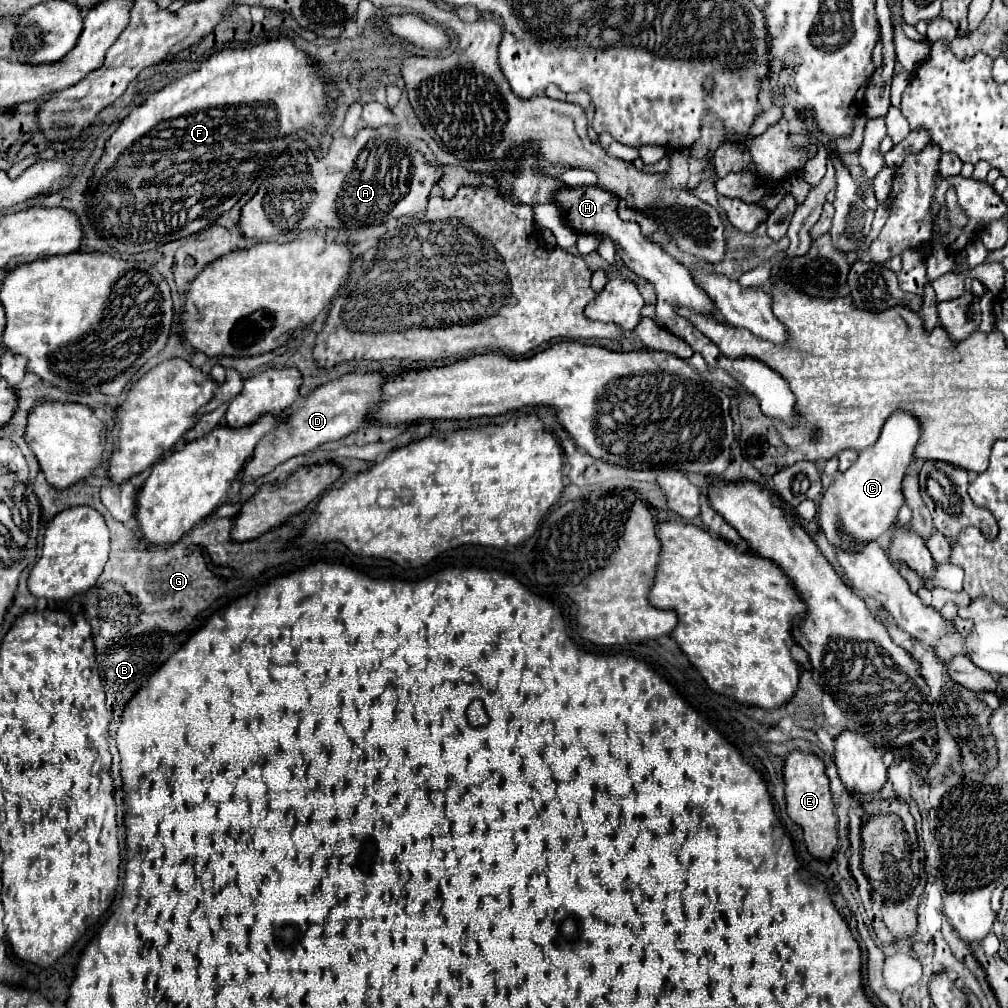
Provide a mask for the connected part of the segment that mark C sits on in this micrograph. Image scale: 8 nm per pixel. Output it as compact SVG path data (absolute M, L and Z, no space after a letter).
M896 412L884 424L878 442L858 452L856 462L846 472L834 476L830 486L824 490L818 506L820 530L826 534L832 546L840 548L844 544L840 532L850 536L852 548L858 548L876 540L880 534L884 534L896 524L898 510L904 504L900 484L914 460L912 452L918 438L920 438L918 420L906 412Z

